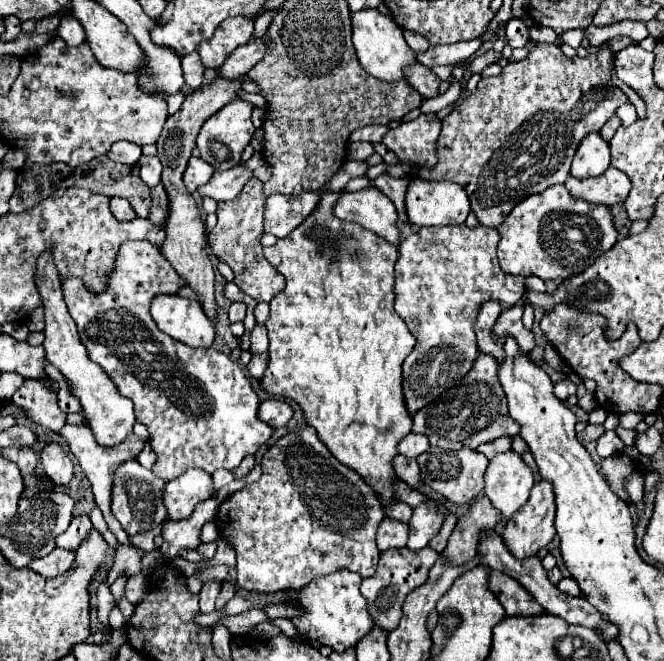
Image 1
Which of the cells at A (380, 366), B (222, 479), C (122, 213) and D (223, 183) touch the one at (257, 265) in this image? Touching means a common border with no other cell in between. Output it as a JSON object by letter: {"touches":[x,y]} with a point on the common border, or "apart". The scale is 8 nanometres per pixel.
{"A":{"touches":[278,271]},"B":"apart","C":"apart","D":{"touches":[238,194]}}

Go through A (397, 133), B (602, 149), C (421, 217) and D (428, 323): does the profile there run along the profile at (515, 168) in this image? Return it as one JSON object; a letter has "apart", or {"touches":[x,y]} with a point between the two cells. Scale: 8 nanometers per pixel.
{"A":{"touches":[435,149]},"B":{"touches":[577,147]},"C":{"touches":[449,181]},"D":{"touches":[487,226]}}

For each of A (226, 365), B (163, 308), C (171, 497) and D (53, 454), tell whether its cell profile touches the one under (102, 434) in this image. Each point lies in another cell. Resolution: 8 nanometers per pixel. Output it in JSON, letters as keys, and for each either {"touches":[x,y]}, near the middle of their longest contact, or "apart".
{"A":{"touches":[90,357]},"B":"apart","C":"apart","D":"apart"}

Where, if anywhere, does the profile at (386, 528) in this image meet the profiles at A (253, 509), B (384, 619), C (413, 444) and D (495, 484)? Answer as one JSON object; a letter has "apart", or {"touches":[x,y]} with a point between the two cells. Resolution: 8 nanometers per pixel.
{"A":{"touches":[376,534]},"B":{"touches":[392,547]},"C":"apart","D":"apart"}

